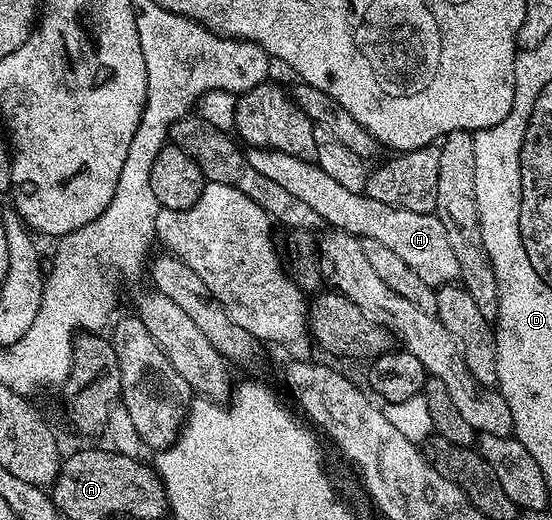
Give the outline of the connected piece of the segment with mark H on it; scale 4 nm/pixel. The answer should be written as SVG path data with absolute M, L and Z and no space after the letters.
M274 149L246 150L246 157L251 167L267 179L274 180L295 199L307 203L307 207L315 207L319 211L322 222L334 230L350 233L353 237L366 237L383 243L383 247L391 247L423 283L434 287L452 285L461 276L459 263L455 260L455 250L447 240L447 231L437 218L436 212L420 213L419 211L403 211L403 207L387 207L387 203L379 203L379 199L371 199L364 193L347 191L347 187L335 183L327 171L323 171L313 161L301 160L297 156Z

